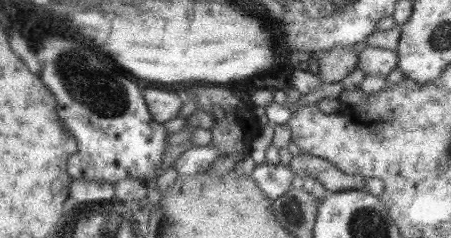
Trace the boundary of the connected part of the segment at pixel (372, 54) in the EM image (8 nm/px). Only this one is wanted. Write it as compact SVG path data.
M372 46L358 48L356 68L360 69L364 76L380 75L380 77L385 77L395 67L397 67L395 50Z

